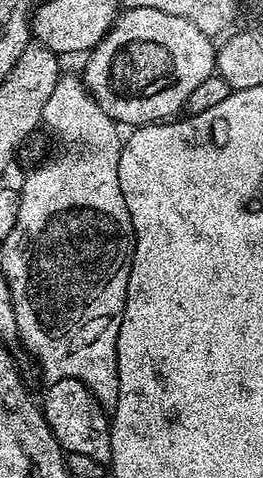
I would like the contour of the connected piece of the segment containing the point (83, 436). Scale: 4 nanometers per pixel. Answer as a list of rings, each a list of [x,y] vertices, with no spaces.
[[[80,379],[51,381],[45,387],[47,388],[46,394],[40,397],[40,408],[44,419],[48,423],[48,427],[52,431],[52,435],[56,435],[56,439],[61,443],[63,450],[67,454],[75,453],[78,457],[109,458],[112,451],[112,443],[110,442],[110,417],[105,407],[96,399],[96,395],[92,395],[89,387],[84,383],[80,383]]]

